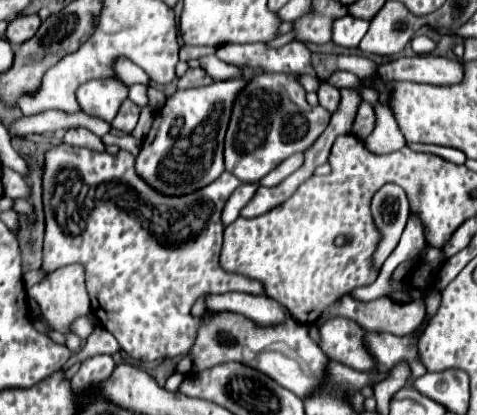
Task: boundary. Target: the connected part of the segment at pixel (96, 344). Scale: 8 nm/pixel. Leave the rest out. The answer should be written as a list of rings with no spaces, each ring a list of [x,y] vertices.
[[[99,325],[99,329],[93,331],[93,335],[91,335],[91,337],[87,339],[87,343],[83,345],[83,349],[77,351],[77,353],[73,353],[73,357],[63,366],[63,370],[66,371],[75,363],[79,363],[79,361],[85,361],[85,359],[91,357],[91,355],[99,355],[99,353],[109,353],[109,355],[113,355],[113,353],[119,353],[119,351],[121,351],[121,347],[119,347],[117,339],[115,339],[107,329],[103,329],[103,327]]]

